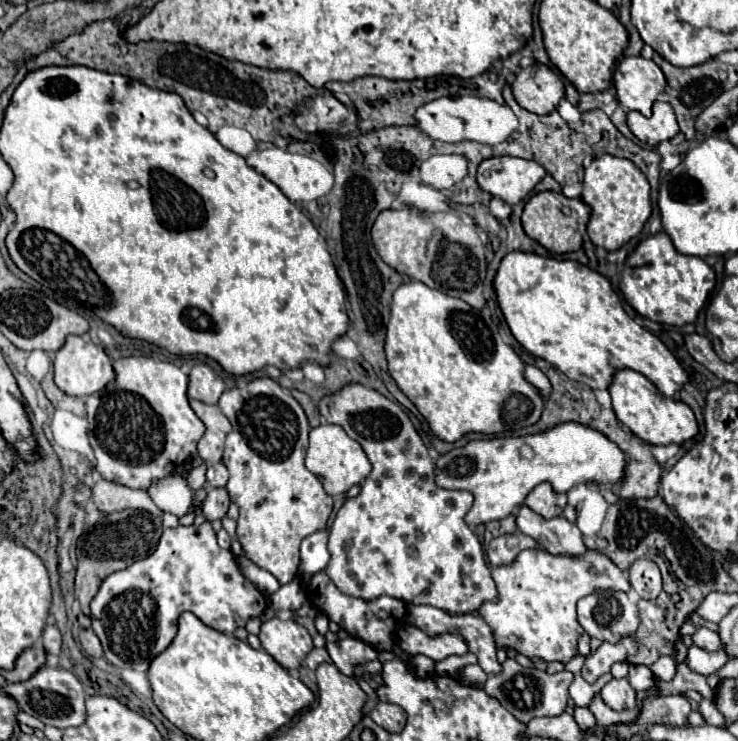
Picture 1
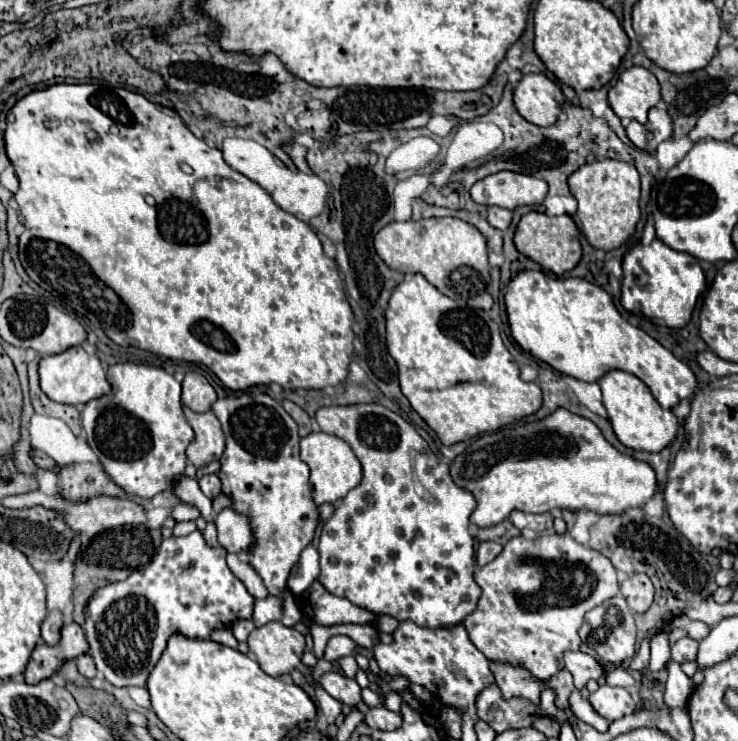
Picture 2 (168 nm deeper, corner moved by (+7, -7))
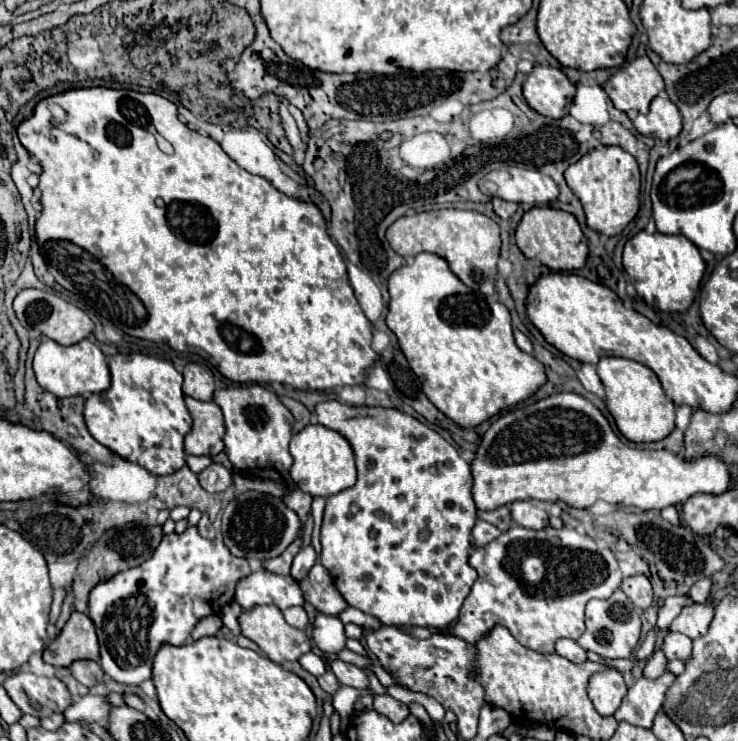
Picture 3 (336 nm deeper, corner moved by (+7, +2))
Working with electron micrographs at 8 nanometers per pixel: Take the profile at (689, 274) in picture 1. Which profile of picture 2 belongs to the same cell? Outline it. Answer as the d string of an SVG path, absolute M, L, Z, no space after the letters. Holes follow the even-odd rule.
M653 239L651 245L633 247L623 259L621 305L633 315L649 319L653 325L671 329L685 327L705 287L707 283L699 261L687 253L673 251L659 239Z

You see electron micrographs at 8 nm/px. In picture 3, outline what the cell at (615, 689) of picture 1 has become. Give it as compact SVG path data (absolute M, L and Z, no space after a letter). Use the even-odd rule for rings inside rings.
M605 668L589 678L589 698L601 716L611 716L627 694L627 684L615 668Z

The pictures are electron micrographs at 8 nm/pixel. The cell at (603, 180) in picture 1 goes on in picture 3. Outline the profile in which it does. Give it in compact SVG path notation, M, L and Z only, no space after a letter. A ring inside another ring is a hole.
M603 146L585 154L579 162L571 164L565 170L567 186L581 200L587 224L591 230L615 236L637 216L640 202L640 170L637 160L617 146Z

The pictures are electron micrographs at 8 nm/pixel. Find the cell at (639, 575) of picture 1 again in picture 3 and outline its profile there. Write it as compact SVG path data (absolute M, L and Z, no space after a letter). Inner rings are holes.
M637 574L637 576L631 576L631 578L625 578L621 582L621 590L629 596L629 600L641 608L641 610L647 610L653 602L653 588L651 588L651 582L647 576L643 574Z

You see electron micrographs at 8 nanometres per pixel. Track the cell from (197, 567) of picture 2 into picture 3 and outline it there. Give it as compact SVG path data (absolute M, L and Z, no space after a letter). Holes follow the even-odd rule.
M189 526L183 534L163 536L159 548L147 562L143 562L137 568L119 572L107 582L97 584L89 596L87 614L97 626L97 636L101 646L99 664L105 670L105 674L111 676L115 682L121 682L127 686L139 686L141 682L149 680L157 650L163 644L183 646L183 642L189 638L191 630L201 618L209 614L219 614L221 608L233 600L235 584L243 576L247 576L247 572L251 572L247 560L233 556L219 538L207 540L199 536L195 526Z

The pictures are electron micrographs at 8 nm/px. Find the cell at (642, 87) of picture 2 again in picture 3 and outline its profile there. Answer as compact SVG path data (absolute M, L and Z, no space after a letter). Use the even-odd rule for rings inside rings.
M647 56L635 58L633 62L621 66L605 84L603 90L615 104L615 108L629 112L649 112L651 100L665 88L663 78Z

